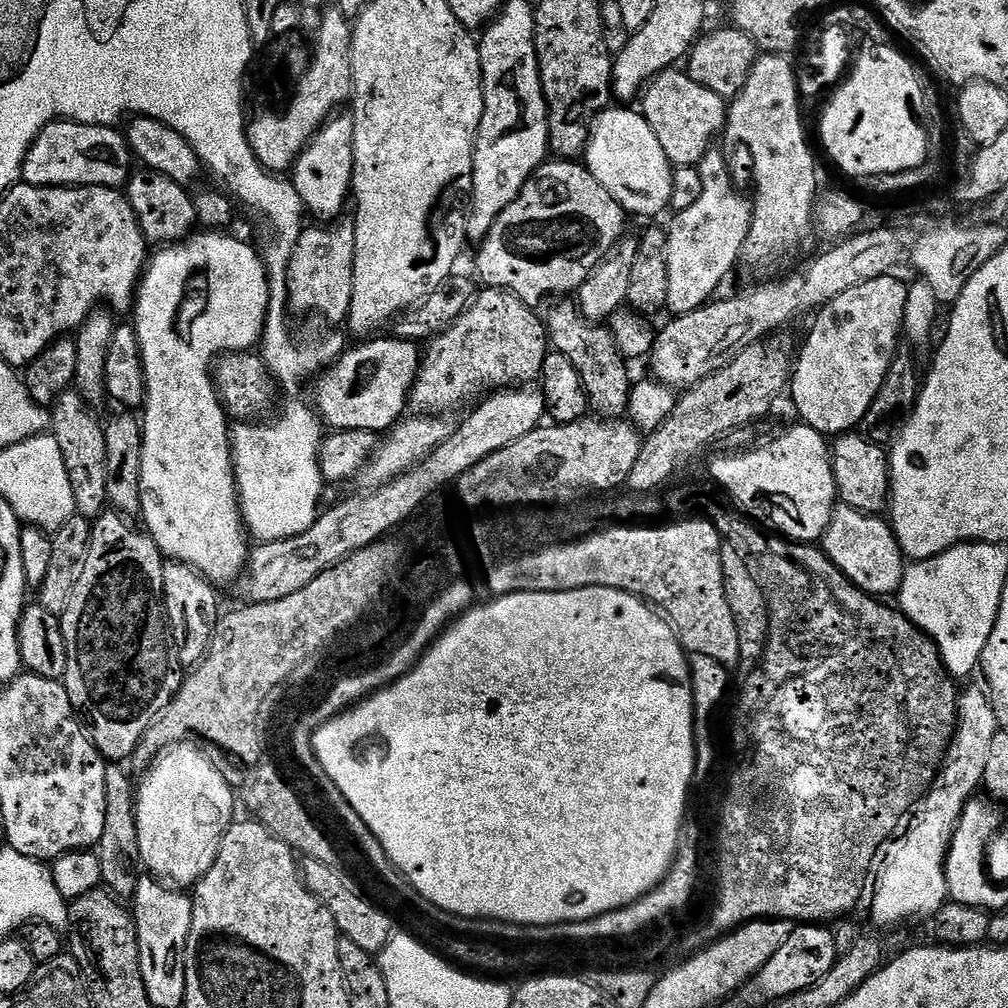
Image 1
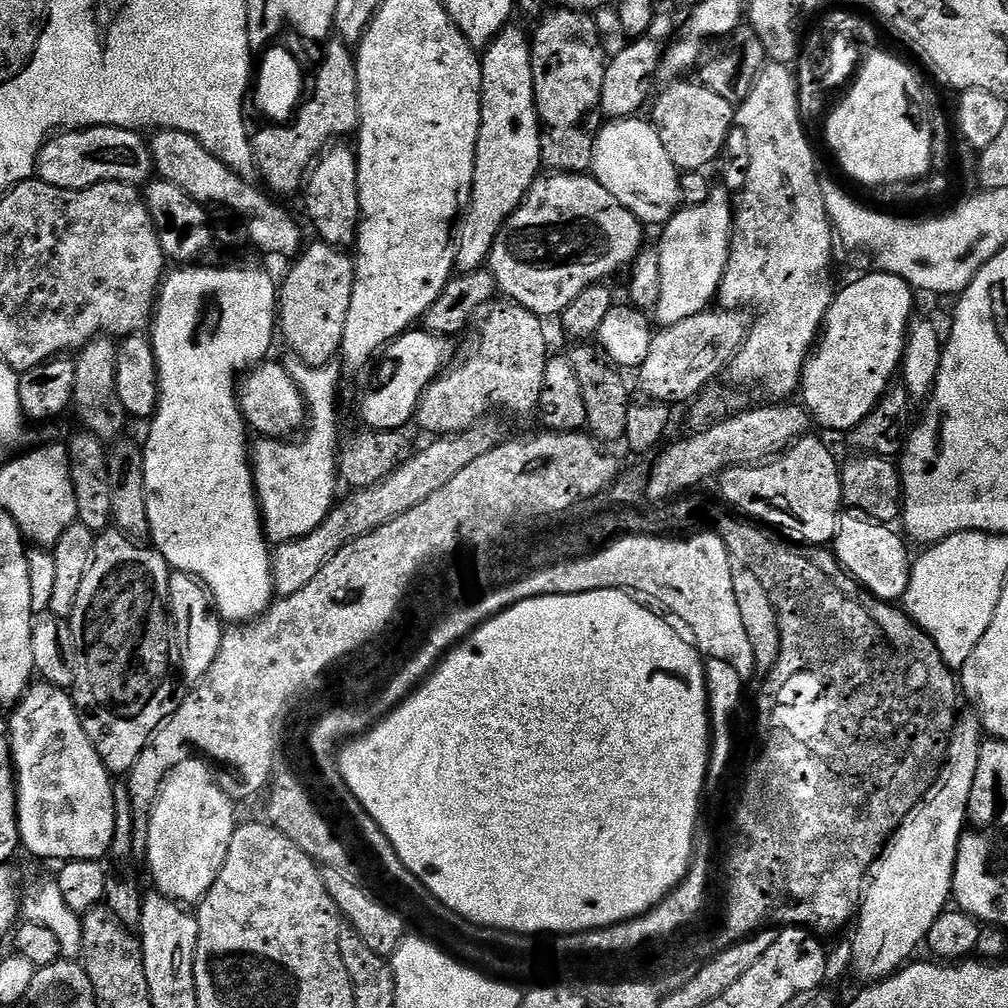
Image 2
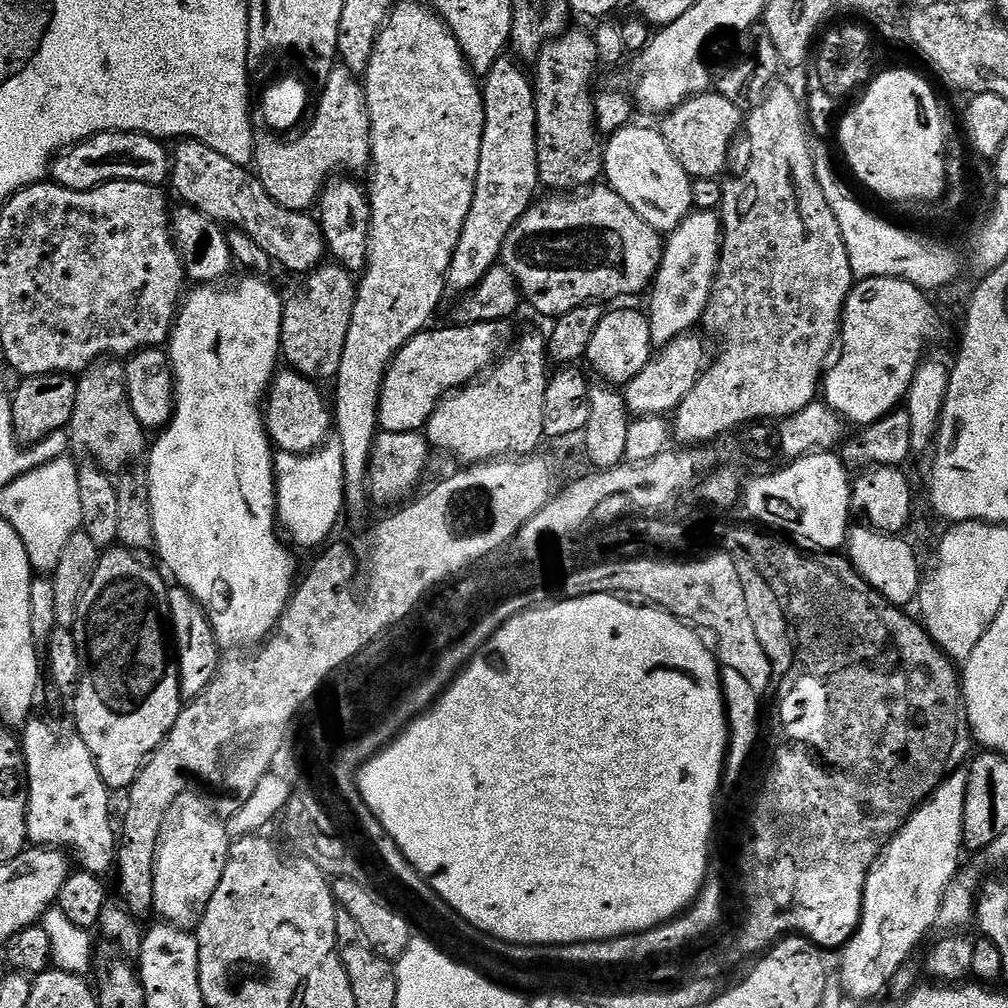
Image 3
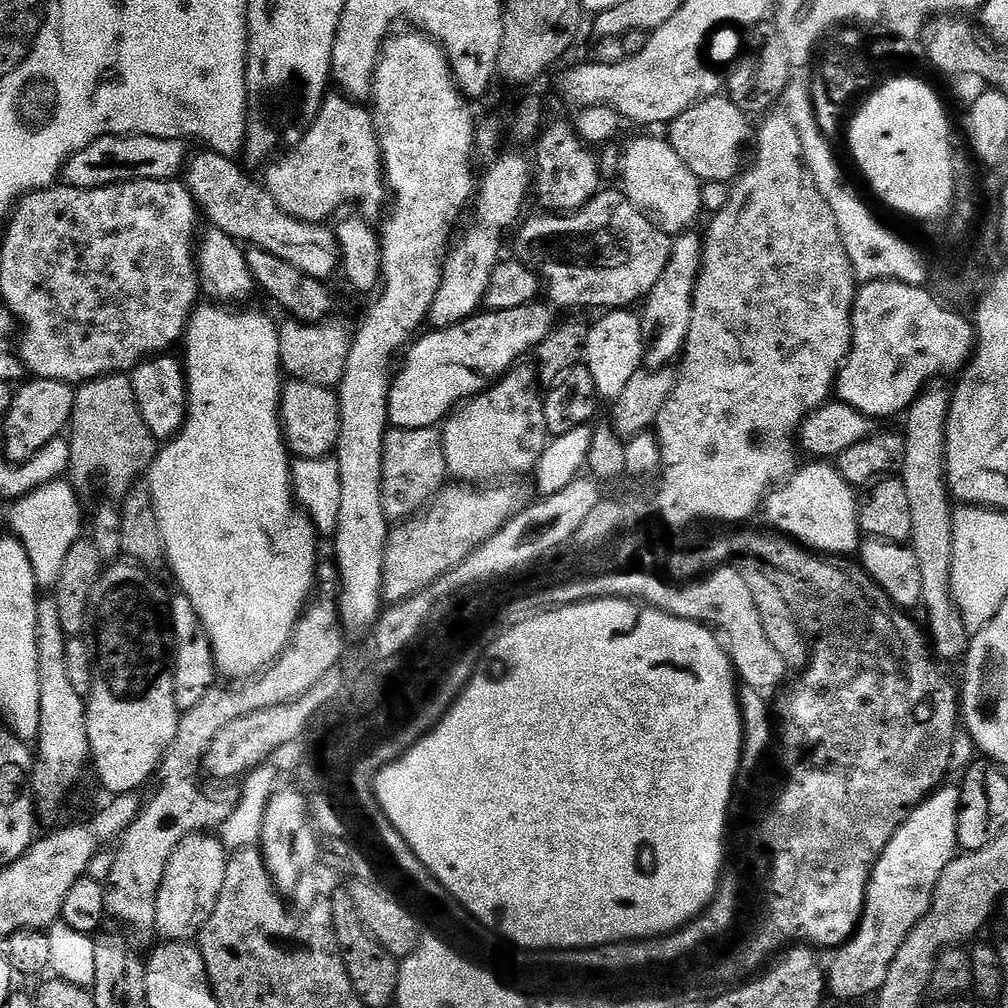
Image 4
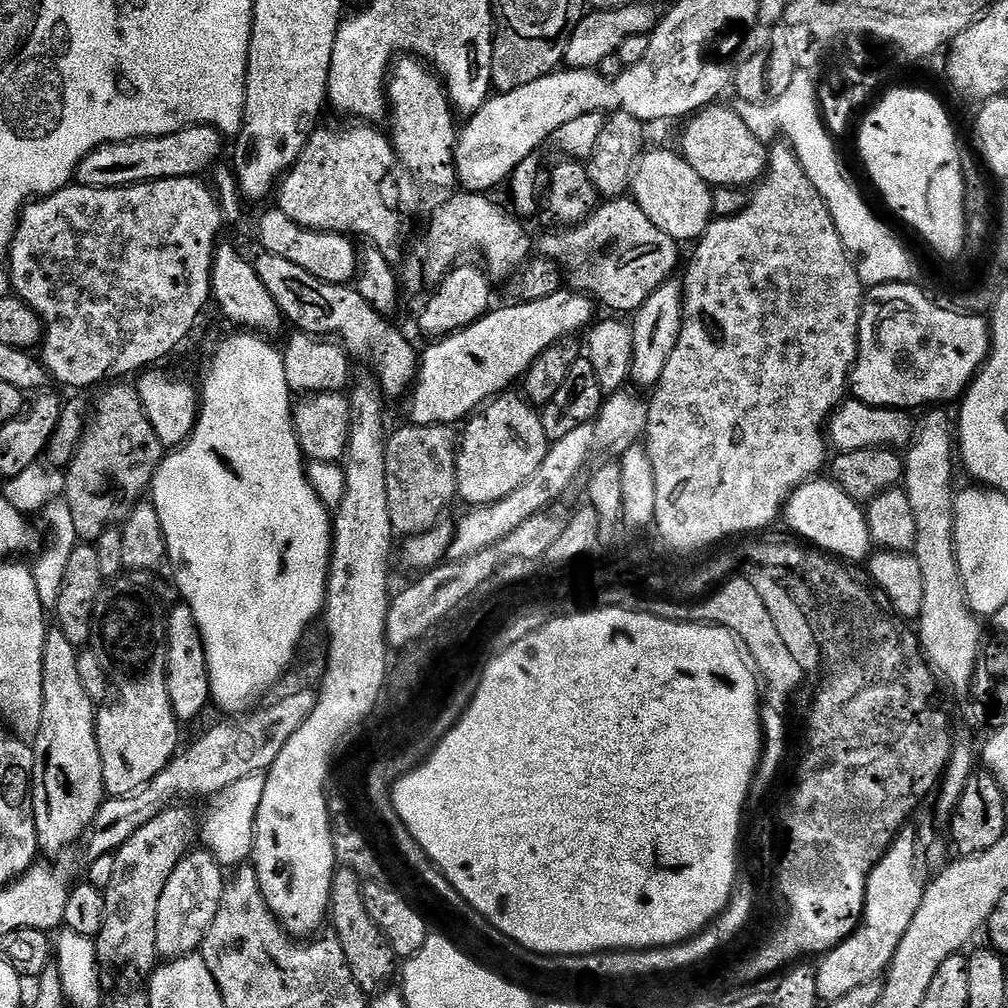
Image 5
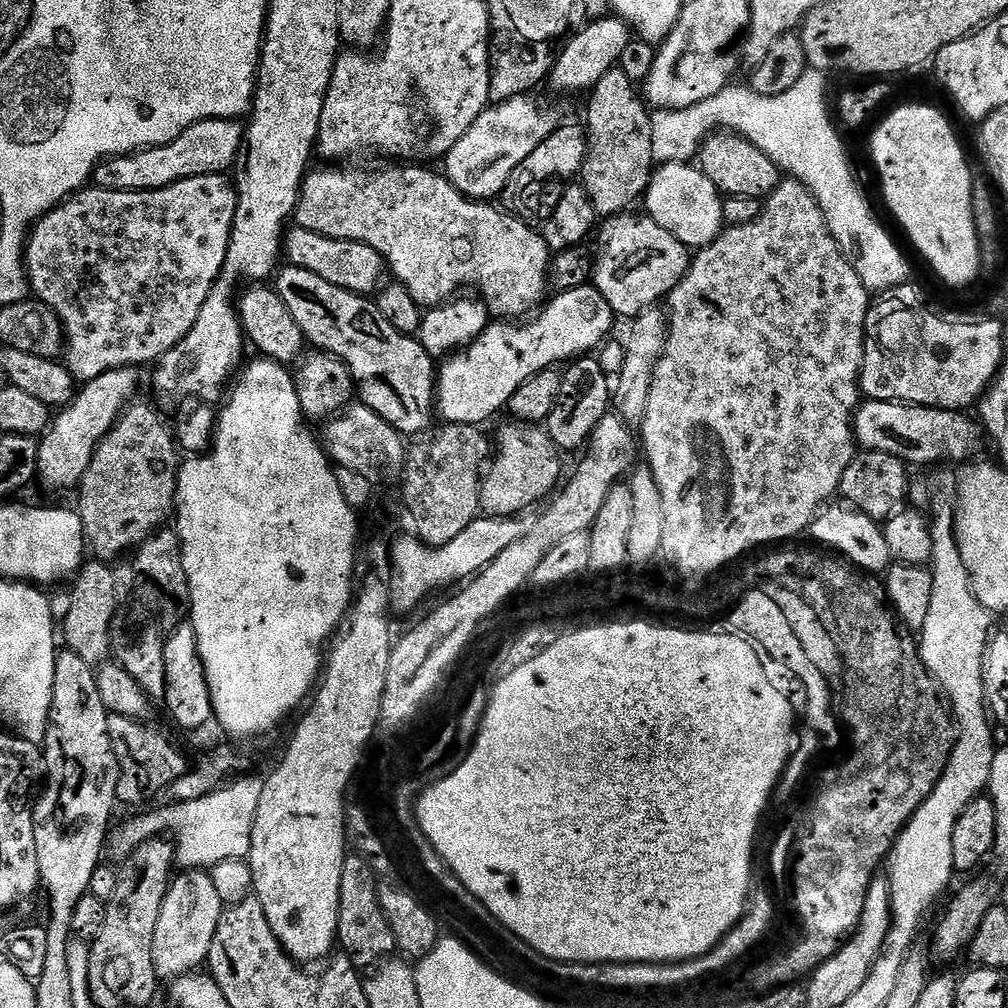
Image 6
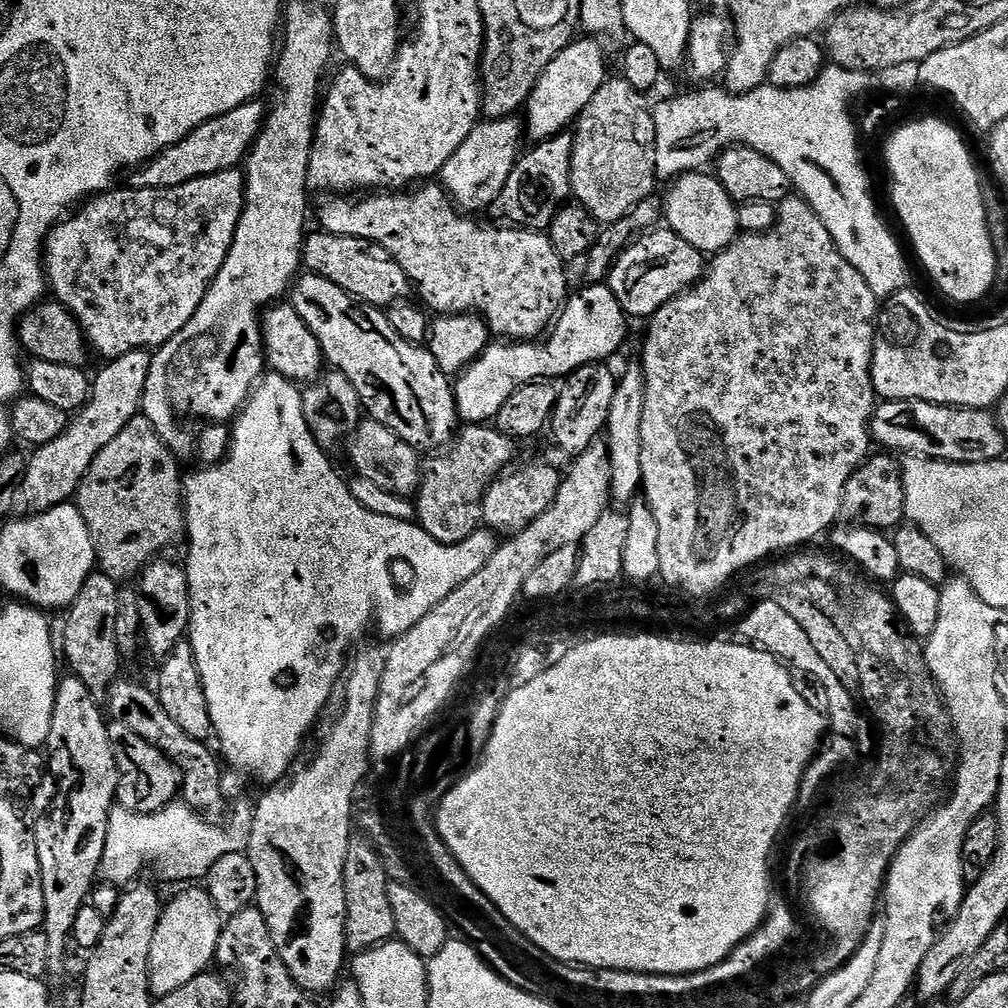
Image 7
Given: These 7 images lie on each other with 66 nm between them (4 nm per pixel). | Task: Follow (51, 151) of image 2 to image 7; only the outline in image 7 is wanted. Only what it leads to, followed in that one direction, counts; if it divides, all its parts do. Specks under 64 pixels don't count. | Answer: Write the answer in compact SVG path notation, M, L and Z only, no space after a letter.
M257 98L230 110L230 114L222 114L202 126L198 126L182 142L170 146L149 160L147 164L131 173L131 187L149 188L150 190L170 190L174 186L182 186L186 182L194 182L194 178L206 178L210 174L225 172L231 168L240 168L245 163L252 143L260 136L266 115L266 104Z

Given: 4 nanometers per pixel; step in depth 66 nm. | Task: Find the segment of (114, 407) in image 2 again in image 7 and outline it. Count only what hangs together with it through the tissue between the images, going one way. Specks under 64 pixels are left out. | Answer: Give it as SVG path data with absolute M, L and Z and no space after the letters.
M143 414L126 422L122 434L94 458L74 503L86 522L86 530L90 530L99 571L111 580L128 582L139 577L146 565L163 553L163 548L185 535L186 505L180 464Z

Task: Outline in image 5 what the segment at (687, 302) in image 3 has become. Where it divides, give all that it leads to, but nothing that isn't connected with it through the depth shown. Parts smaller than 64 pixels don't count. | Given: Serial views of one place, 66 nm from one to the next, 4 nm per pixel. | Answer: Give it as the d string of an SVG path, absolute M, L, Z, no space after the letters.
M679 279L667 280L642 306L636 309L630 320L633 336L633 360L631 383L636 383L637 389L655 389L662 378L662 370L666 370L666 362L670 354L674 354L674 346L678 346L678 334L684 321L684 285Z

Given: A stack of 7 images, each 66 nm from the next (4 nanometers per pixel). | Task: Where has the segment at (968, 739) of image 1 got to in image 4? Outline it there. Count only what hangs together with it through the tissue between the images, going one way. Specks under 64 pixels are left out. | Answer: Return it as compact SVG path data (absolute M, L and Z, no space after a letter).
M941 786L924 800L908 816L908 821L890 838L890 846L881 854L880 861L874 866L872 877L868 879L868 893L864 899L864 915L852 933L851 940L843 945L830 960L827 969L828 986L831 995L840 1000L860 1000L863 996L871 997L879 992L882 982L886 982L886 970L890 970L890 962L894 962L894 954L898 954L906 938L916 928L916 923L924 918L932 905L934 890L938 886L938 878L946 870L958 852L956 843L956 823L960 813L960 789L953 786Z

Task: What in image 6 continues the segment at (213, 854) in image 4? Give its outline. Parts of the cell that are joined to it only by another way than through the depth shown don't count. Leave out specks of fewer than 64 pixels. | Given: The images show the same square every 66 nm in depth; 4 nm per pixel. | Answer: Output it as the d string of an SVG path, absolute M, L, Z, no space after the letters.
M184 870L169 883L162 902L162 914L158 914L158 926L154 930L153 961L159 981L174 981L199 969L207 961L210 942L214 942L218 922L225 911L226 905L218 898L207 871Z

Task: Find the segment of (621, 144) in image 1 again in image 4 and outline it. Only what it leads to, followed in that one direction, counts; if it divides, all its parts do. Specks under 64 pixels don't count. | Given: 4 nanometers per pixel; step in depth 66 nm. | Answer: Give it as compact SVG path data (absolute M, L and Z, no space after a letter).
M667 139L636 140L628 149L625 147L618 164L618 176L624 179L622 191L629 202L669 237L687 233L691 229L688 227L702 216L702 181L687 168L682 158L678 158L678 154L674 154Z

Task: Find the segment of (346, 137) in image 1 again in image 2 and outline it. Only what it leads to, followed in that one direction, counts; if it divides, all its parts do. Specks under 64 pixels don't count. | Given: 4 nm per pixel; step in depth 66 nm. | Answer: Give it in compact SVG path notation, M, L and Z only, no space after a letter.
M340 142L337 148L329 147L317 159L303 189L304 208L308 211L308 220L316 227L316 232L321 241L335 248L344 250L351 249L356 243L356 231L360 228L360 199L358 198L358 166L356 165L356 154L347 143Z

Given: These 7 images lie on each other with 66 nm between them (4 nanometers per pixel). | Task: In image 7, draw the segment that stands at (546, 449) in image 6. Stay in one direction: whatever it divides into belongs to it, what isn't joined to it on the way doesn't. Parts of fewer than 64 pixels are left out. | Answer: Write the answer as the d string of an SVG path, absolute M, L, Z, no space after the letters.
M528 464L517 472L505 471L496 477L484 496L482 524L501 537L517 536L530 522L537 520L554 502L560 489L562 472L548 464Z

